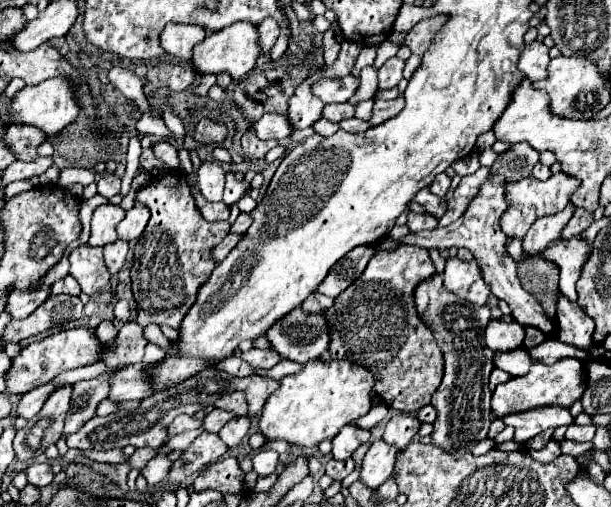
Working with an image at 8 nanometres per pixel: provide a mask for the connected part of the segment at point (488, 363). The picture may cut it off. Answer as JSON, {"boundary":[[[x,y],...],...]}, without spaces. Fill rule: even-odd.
{"boundary":[[[434,273],[432,277],[428,277],[428,279],[424,279],[422,283],[416,285],[416,289],[414,289],[414,303],[416,303],[418,319],[432,329],[440,349],[444,351],[444,361],[446,361],[446,365],[444,365],[444,379],[442,379],[438,391],[432,395],[432,405],[438,411],[438,417],[434,421],[432,443],[442,447],[442,449],[446,449],[446,453],[450,453],[450,455],[454,455],[458,459],[458,455],[470,453],[470,449],[488,435],[490,423],[494,419],[492,409],[490,409],[492,391],[488,389],[488,377],[490,377],[490,373],[494,369],[494,355],[496,353],[490,351],[490,347],[486,347],[486,341],[484,341],[484,331],[486,331],[486,327],[488,327],[488,323],[492,319],[490,307],[488,305],[466,303],[464,299],[460,299],[458,295],[448,291],[442,285],[442,275],[440,273]]]}

